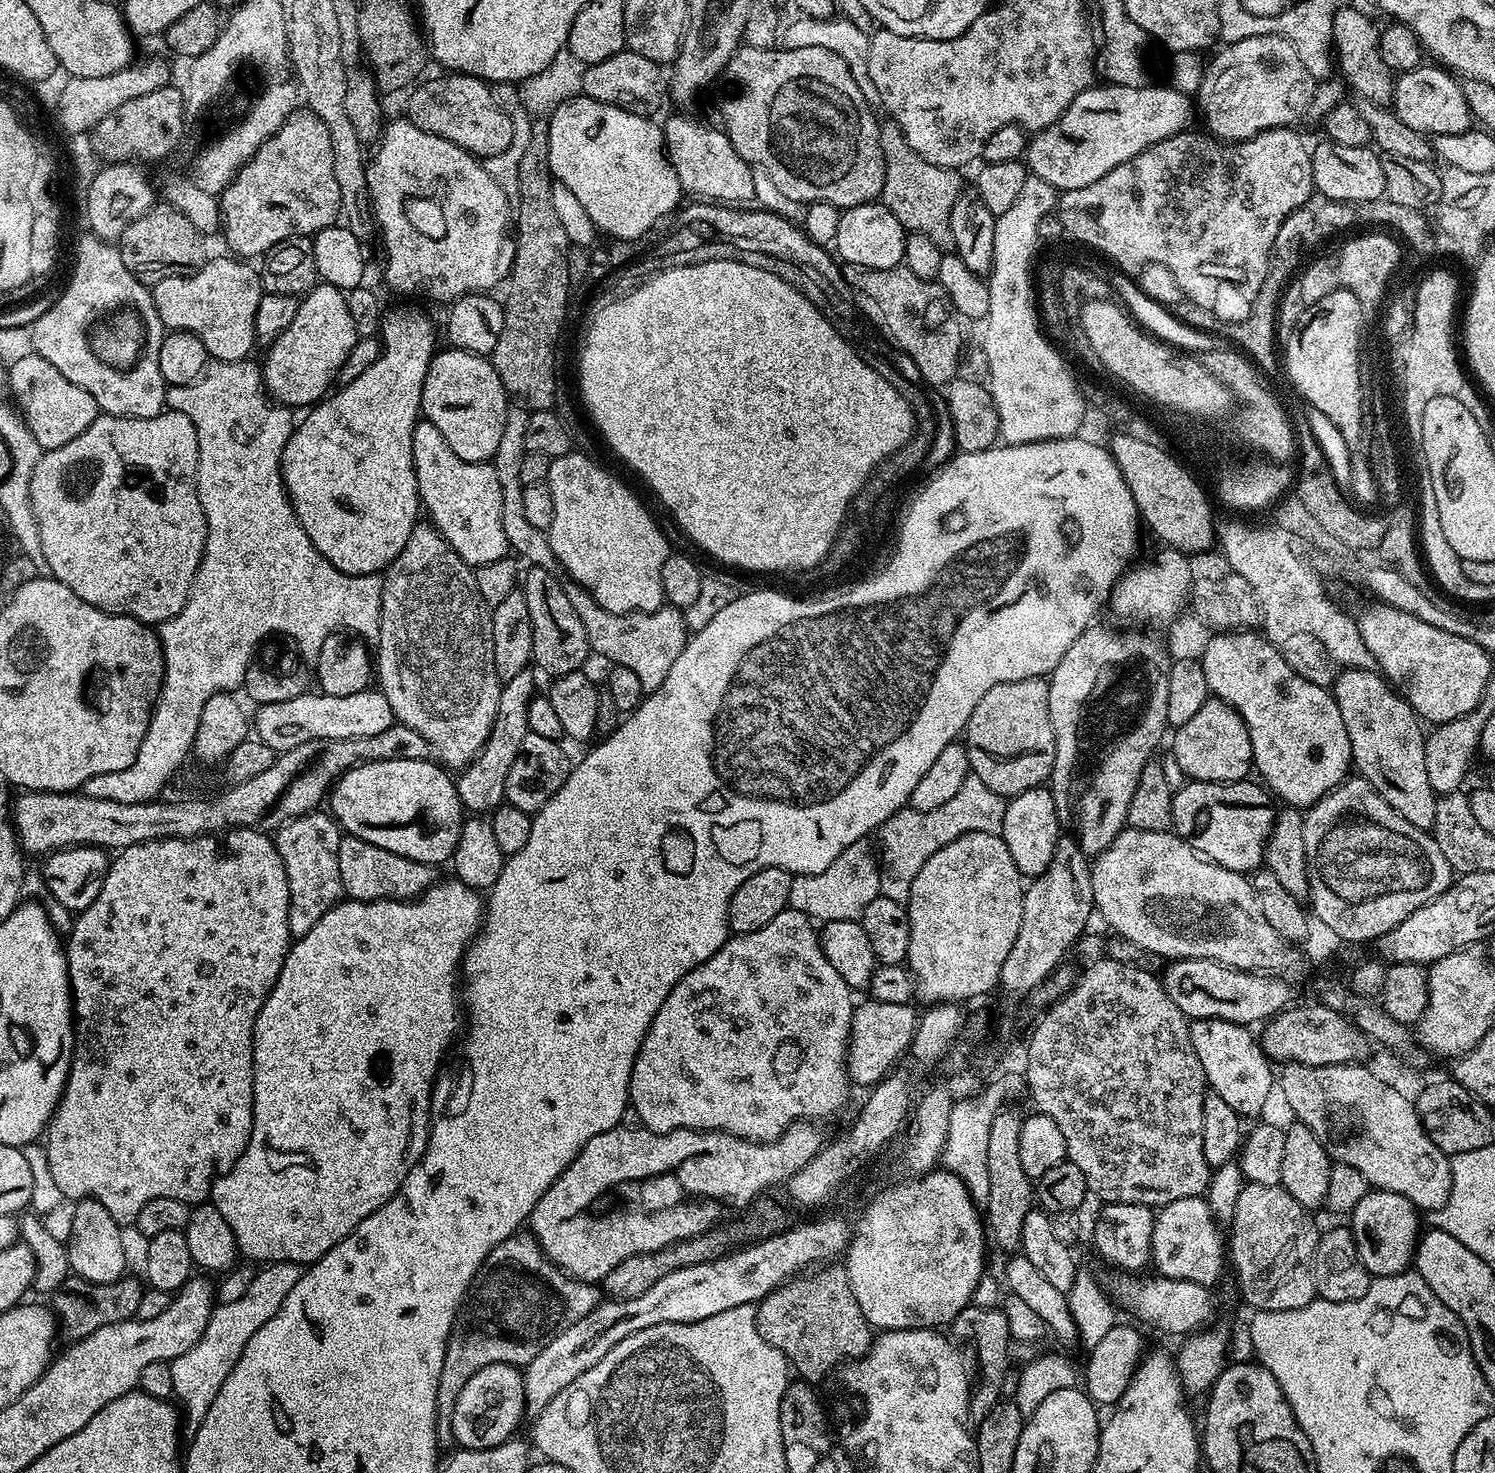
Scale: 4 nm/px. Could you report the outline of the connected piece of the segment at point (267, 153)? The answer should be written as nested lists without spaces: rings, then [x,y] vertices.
[[[306,106],[296,111],[282,122],[282,126],[250,158],[234,178],[230,186],[221,192],[220,223],[222,237],[233,248],[231,251],[240,258],[263,257],[278,242],[291,236],[312,236],[324,228],[337,223],[340,211],[340,191],[334,178],[334,154],[330,146],[330,134],[325,132],[322,118]]]

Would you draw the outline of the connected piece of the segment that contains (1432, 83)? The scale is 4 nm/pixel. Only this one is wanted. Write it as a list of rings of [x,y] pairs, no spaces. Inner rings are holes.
[[[1421,66],[1395,77],[1396,89],[1392,95],[1391,107],[1396,117],[1410,130],[1423,132],[1429,138],[1439,138],[1442,134],[1462,134],[1473,127],[1474,117],[1464,97],[1461,81],[1451,71],[1440,66]]]

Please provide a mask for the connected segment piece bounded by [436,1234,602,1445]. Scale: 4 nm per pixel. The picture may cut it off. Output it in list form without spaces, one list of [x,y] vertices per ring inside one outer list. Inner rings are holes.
[[[517,1234],[498,1242],[476,1273],[472,1287],[448,1337],[442,1378],[436,1395],[436,1439],[441,1445],[453,1443],[452,1415],[462,1386],[478,1370],[491,1364],[526,1366],[562,1330],[574,1326],[601,1303],[602,1292],[595,1283],[575,1280],[548,1259],[531,1234]]]

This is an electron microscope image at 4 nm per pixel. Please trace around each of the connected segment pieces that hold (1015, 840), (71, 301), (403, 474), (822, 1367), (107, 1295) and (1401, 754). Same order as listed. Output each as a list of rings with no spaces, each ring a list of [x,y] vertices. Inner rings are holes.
[[[1041,786],[1011,797],[1006,803],[1000,835],[1004,837],[1006,850],[1010,850],[1010,858],[1014,858],[1014,866],[1018,866],[1021,877],[1041,876],[1046,866],[1050,866],[1050,858],[1054,858],[1056,844],[1062,835],[1062,825],[1051,791]]]
[[[85,234],[76,244],[76,265],[72,277],[57,295],[55,302],[40,318],[30,325],[32,332],[31,351],[46,358],[61,374],[66,374],[74,386],[82,386],[86,394],[94,398],[101,413],[109,416],[130,418],[154,418],[165,411],[166,385],[162,370],[158,370],[160,347],[166,335],[162,318],[158,318],[158,306],[154,306],[151,287],[141,277],[126,270],[119,247],[113,246],[99,236]],[[119,304],[124,304],[120,305]],[[127,306],[139,316],[144,329],[143,351],[133,367],[127,370],[104,364],[92,352],[88,324],[92,324],[107,308]]]
[[[385,311],[382,316],[382,351],[377,361],[365,368],[362,374],[359,374],[354,381],[337,387],[331,395],[319,401],[309,411],[313,412],[301,424],[299,421],[293,427],[292,437],[288,439],[286,446],[282,450],[280,473],[284,479],[284,488],[292,499],[292,508],[296,512],[298,522],[302,522],[302,526],[306,530],[306,534],[313,546],[338,570],[342,570],[351,576],[371,576],[383,573],[388,565],[394,562],[394,558],[398,558],[398,554],[402,554],[402,546],[406,546],[406,538],[410,538],[410,534],[418,522],[419,516],[416,515],[421,515],[422,505],[420,494],[416,491],[416,471],[412,461],[412,431],[416,421],[421,419],[422,416],[420,411],[422,386],[426,378],[426,370],[430,366],[433,355],[432,324],[428,321],[426,313]]]
[[[836,1262],[779,1284],[765,1300],[760,1301],[756,1309],[756,1325],[758,1334],[762,1334],[762,1338],[766,1338],[770,1346],[774,1346],[788,1359],[795,1375],[809,1382],[824,1380],[828,1375],[829,1379],[845,1362],[860,1359],[868,1353],[868,1347],[874,1339],[874,1329],[862,1314],[858,1298],[854,1298],[854,1290],[848,1281],[848,1269]]]
[[[69,1275],[50,1296],[50,1307],[58,1321],[59,1335],[69,1336],[67,1339],[75,1342],[94,1334],[94,1330],[102,1330],[102,1326],[133,1319],[145,1294],[139,1282],[136,1278],[121,1278],[105,1284],[92,1284],[78,1275]]]
[[[1345,667],[1341,672],[1330,691],[1338,702],[1338,710],[1342,710],[1355,771],[1357,768],[1360,771],[1357,773],[1370,782],[1376,793],[1398,810],[1410,826],[1431,829],[1438,793],[1432,789],[1426,775],[1426,732],[1420,729],[1420,717],[1379,671]]]

